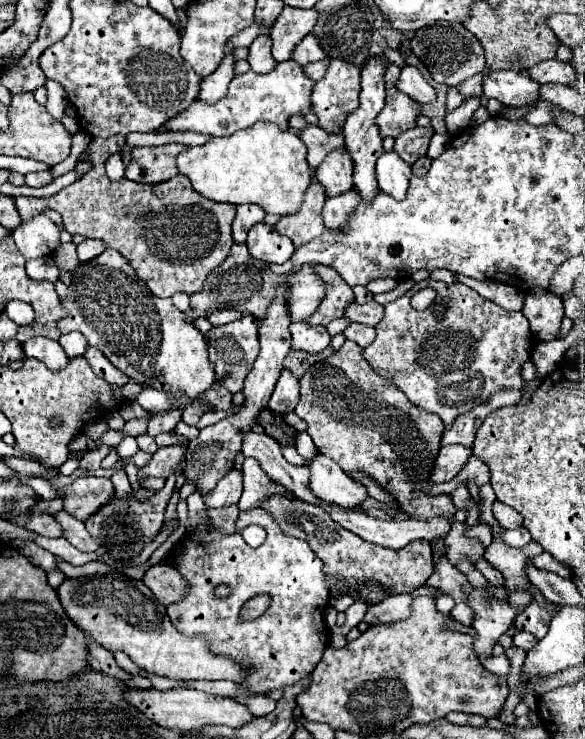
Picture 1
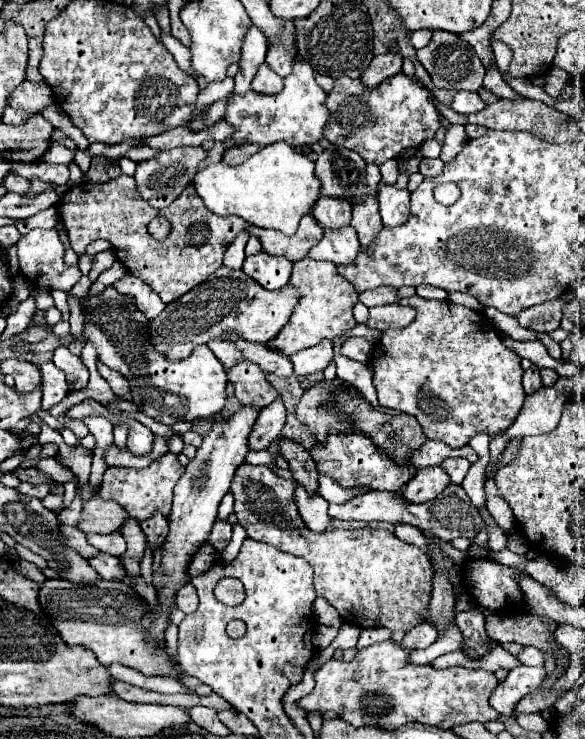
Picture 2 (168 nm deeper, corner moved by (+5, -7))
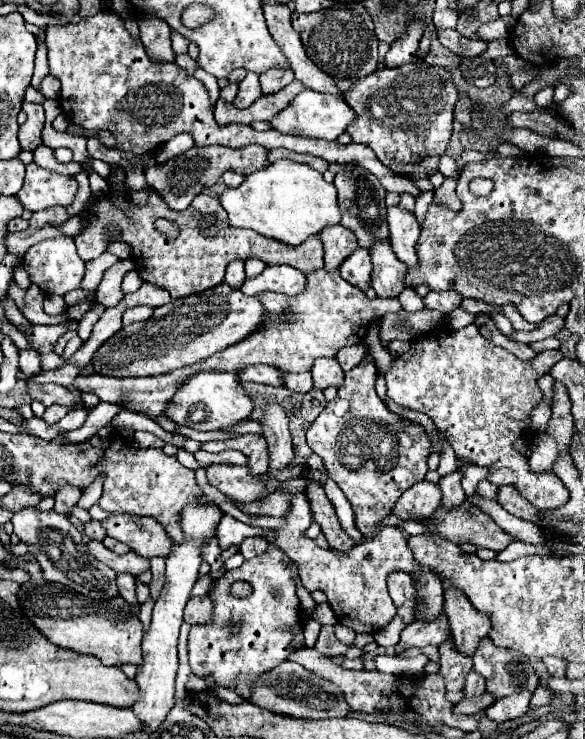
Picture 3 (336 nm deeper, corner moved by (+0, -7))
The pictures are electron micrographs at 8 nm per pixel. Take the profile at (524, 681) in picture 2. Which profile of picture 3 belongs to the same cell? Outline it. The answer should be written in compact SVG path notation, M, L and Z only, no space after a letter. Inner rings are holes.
M524 690L520 694L514 694L514 696L508 696L504 700L496 700L490 708L486 708L486 716L492 720L492 722L506 722L506 720L514 720L514 718L520 718L528 712L528 706L530 704L530 694Z

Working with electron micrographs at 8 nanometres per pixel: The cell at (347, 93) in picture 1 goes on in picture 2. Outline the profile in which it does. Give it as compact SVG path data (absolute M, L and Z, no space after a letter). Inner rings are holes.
M405 74L383 80L375 90L367 90L361 80L341 76L327 94L325 106L329 110L329 122L323 138L335 146L359 152L365 162L375 164L397 158L407 148L417 148L425 138L433 138L439 128L439 110L429 100L429 90Z

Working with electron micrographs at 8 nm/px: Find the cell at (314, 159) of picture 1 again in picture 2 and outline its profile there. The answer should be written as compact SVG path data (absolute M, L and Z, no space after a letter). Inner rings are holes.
M329 146L315 162L315 176L321 180L321 194L355 200L367 194L365 160L347 148Z

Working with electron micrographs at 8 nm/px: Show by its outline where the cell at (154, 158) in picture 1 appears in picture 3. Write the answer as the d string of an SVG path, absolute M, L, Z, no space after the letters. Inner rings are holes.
M194 146L188 152L184 152L180 158L168 160L166 164L160 164L160 166L146 168L144 174L146 174L146 182L162 196L162 200L172 210L186 210L190 206L190 202L194 200L194 196L198 196L204 188L214 186L226 170L234 170L234 172L240 172L242 176L248 176L248 174L268 166L270 164L268 152L270 150L264 150L260 146L244 146L238 150L224 148L224 146L206 146L206 148Z

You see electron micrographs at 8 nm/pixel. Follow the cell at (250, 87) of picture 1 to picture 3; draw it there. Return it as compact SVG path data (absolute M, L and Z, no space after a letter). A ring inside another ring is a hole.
M304 90L296 96L296 100L284 108L270 124L274 130L292 134L292 136L304 136L304 138L324 138L324 140L338 140L340 134L346 132L348 124L356 120L354 110L340 100L338 96L332 94L320 94L314 90Z

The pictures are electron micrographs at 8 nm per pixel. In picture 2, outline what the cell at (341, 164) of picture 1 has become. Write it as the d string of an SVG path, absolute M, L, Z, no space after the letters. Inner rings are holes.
M319 196L319 200L313 206L313 216L315 220L325 226L325 228L341 228L351 222L351 202L349 200L339 200L339 196Z

